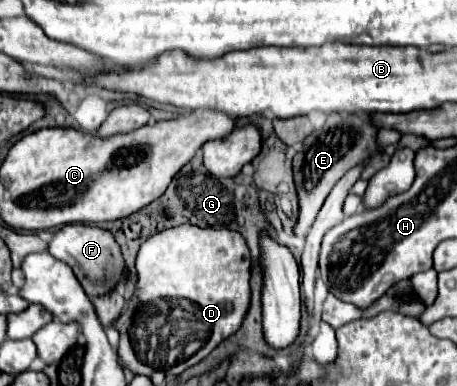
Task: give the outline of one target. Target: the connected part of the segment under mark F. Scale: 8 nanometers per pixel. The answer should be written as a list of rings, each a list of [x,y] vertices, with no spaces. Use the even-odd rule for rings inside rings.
[[[73,223],[73,225],[61,227],[53,235],[53,239],[49,243],[49,253],[55,259],[67,263],[73,269],[75,277],[85,287],[85,291],[87,291],[89,297],[109,293],[115,285],[119,285],[119,281],[123,277],[123,271],[125,271],[125,263],[123,263],[119,245],[115,243],[113,235],[109,231],[105,231],[105,229],[91,227],[91,225]]]

